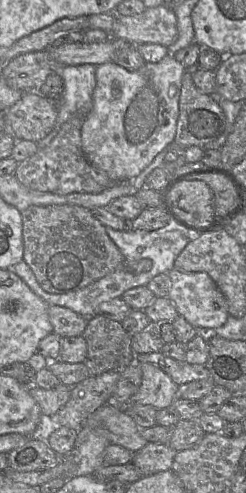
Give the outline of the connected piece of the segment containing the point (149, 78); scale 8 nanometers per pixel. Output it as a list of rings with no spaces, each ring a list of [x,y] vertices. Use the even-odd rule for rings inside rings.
[[[171,53],[157,63],[146,62],[136,71],[129,71],[114,62],[97,65],[93,104],[84,117],[81,129],[81,147],[88,162],[115,181],[132,181],[136,178],[175,139],[185,71],[186,68]]]

